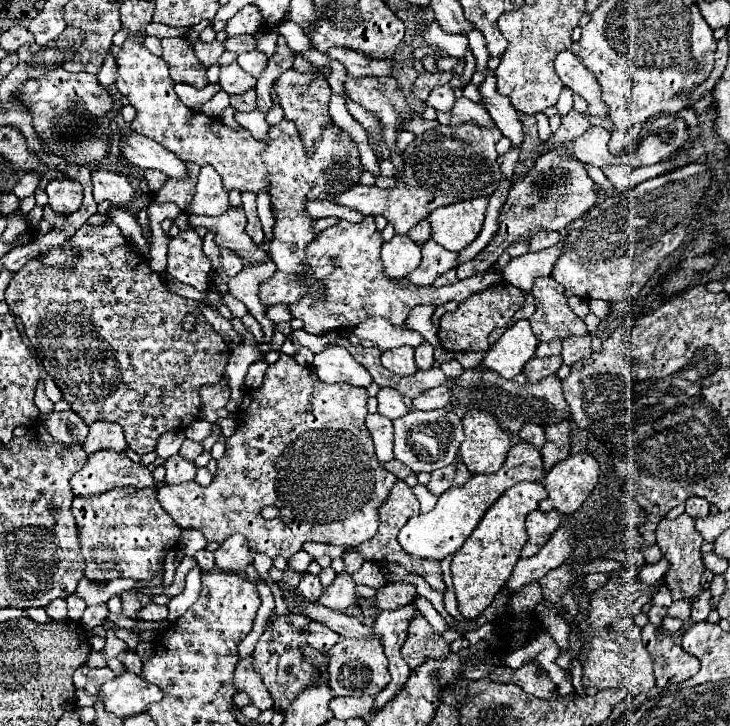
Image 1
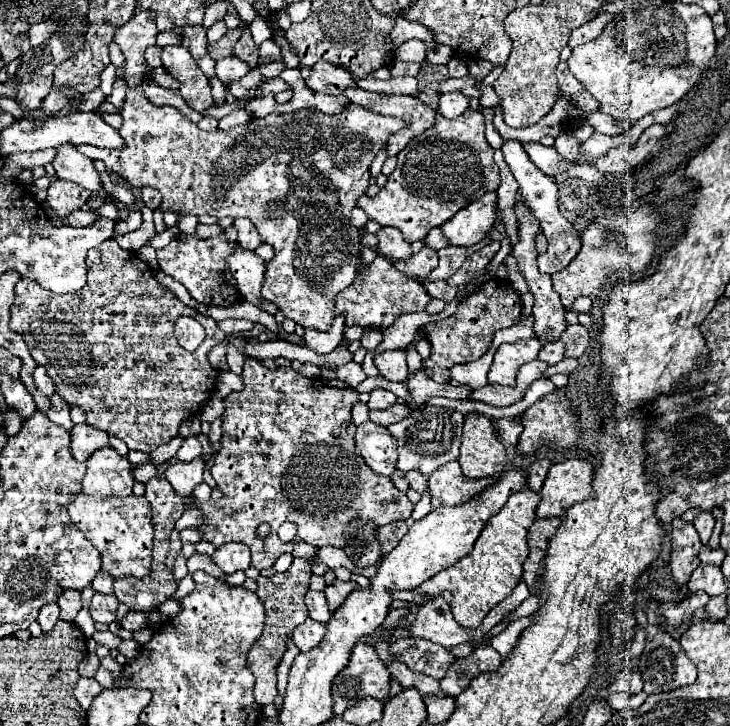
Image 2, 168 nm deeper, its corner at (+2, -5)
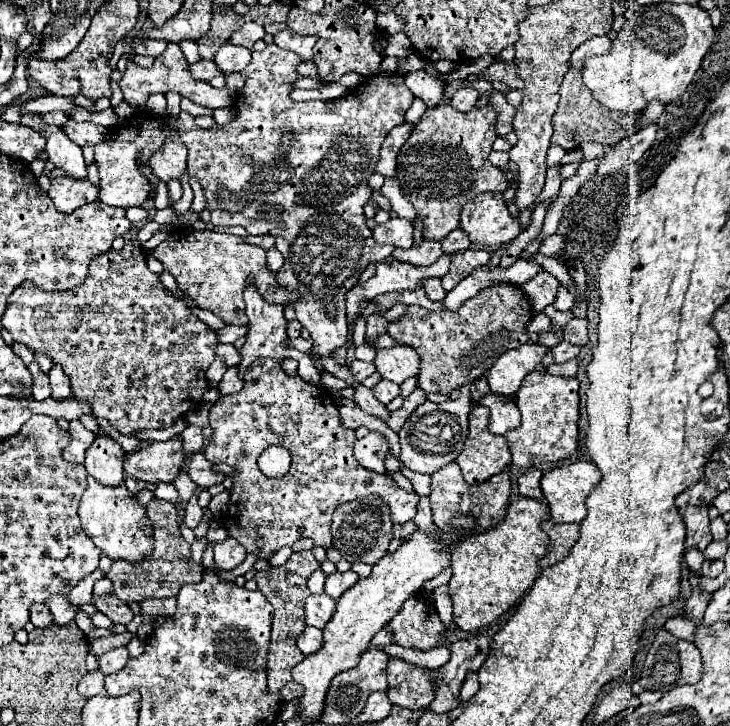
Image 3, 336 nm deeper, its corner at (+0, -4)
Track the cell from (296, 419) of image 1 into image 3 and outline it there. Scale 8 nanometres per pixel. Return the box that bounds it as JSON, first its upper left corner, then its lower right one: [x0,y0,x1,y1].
[205,358,419,558]

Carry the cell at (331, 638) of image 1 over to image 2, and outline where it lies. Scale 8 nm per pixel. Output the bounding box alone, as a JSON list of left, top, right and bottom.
[293,619,325,651]

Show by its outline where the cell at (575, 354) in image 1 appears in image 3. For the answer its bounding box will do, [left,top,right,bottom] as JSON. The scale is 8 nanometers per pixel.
[563,318,587,346]

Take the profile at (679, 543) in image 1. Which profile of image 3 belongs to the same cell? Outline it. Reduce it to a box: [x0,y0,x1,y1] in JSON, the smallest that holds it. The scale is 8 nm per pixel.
[683,504,713,550]

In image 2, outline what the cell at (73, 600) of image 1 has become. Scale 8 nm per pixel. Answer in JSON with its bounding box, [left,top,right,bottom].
[57,591,81,621]

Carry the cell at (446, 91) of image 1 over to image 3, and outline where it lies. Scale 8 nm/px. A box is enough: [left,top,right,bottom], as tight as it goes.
[451,88,479,112]

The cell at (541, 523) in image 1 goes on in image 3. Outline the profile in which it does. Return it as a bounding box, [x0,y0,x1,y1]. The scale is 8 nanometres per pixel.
[541,520,579,566]

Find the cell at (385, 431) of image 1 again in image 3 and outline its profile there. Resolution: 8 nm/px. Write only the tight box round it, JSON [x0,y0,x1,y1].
[353,432,389,474]

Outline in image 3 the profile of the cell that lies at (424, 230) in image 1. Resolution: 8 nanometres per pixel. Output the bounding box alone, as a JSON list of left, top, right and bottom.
[441,228,471,254]

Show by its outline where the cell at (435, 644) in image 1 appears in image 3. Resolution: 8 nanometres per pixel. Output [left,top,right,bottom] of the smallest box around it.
[387,658,435,710]

